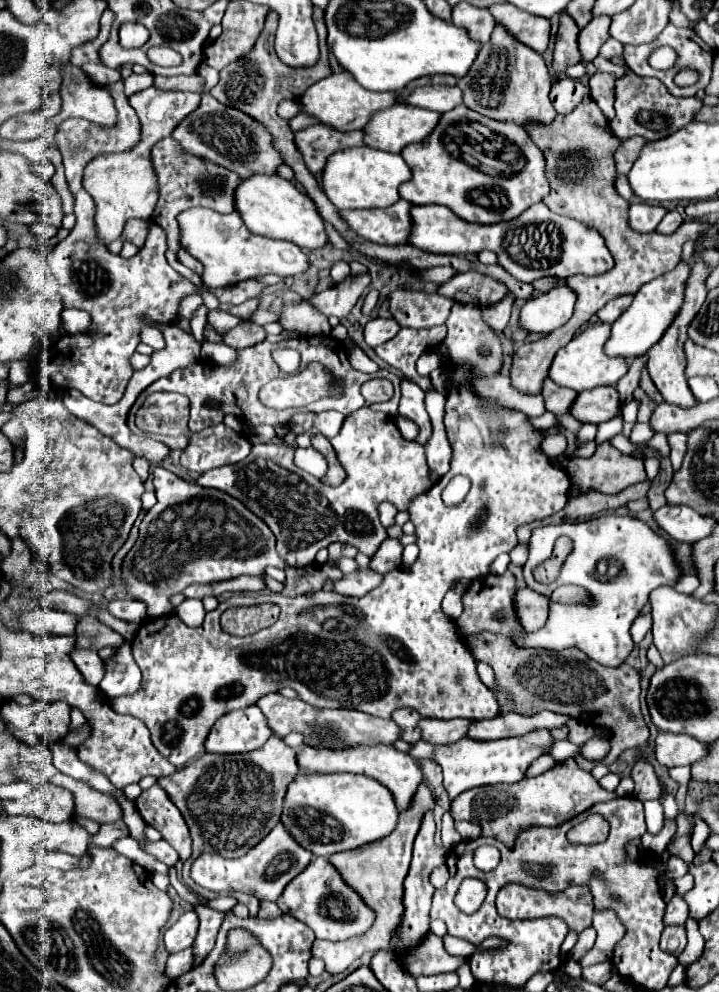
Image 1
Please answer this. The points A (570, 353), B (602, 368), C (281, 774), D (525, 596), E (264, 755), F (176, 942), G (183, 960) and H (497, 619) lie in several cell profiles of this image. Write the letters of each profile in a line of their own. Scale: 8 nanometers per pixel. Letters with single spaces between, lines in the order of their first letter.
A B
C E
D
F
G
H

